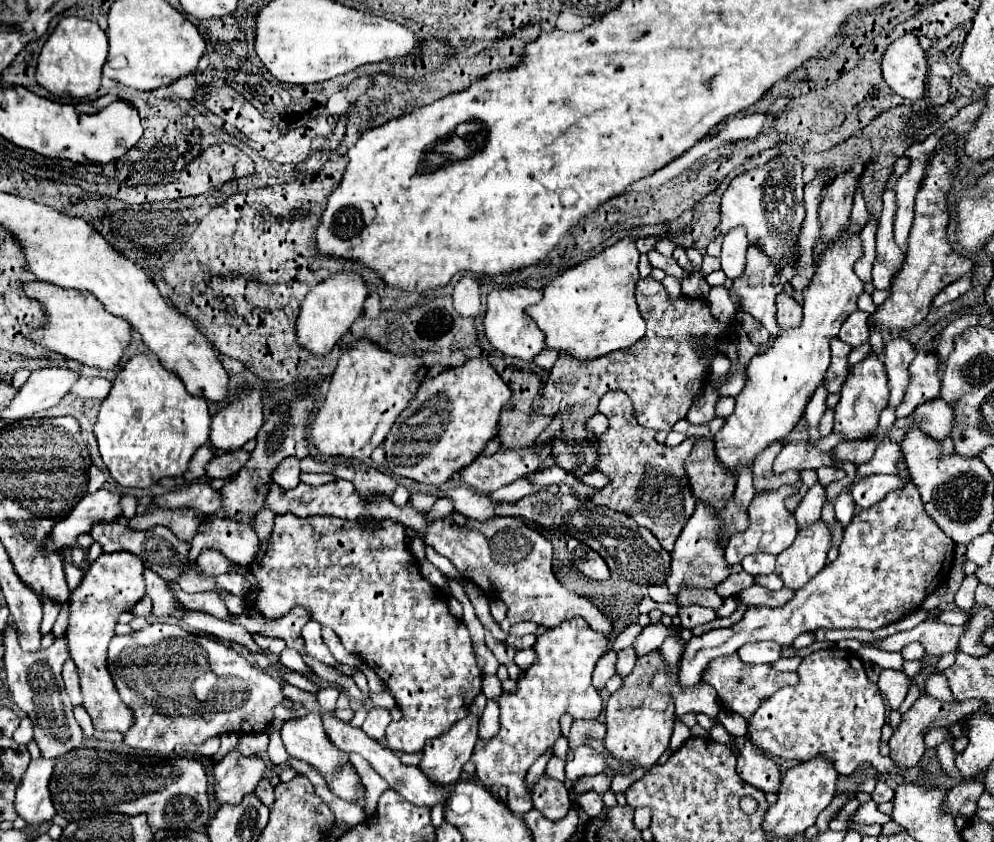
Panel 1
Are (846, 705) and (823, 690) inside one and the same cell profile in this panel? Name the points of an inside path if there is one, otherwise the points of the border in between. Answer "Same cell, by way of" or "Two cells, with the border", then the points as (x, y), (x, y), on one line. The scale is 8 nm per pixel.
Same cell, by way of (834, 694)

